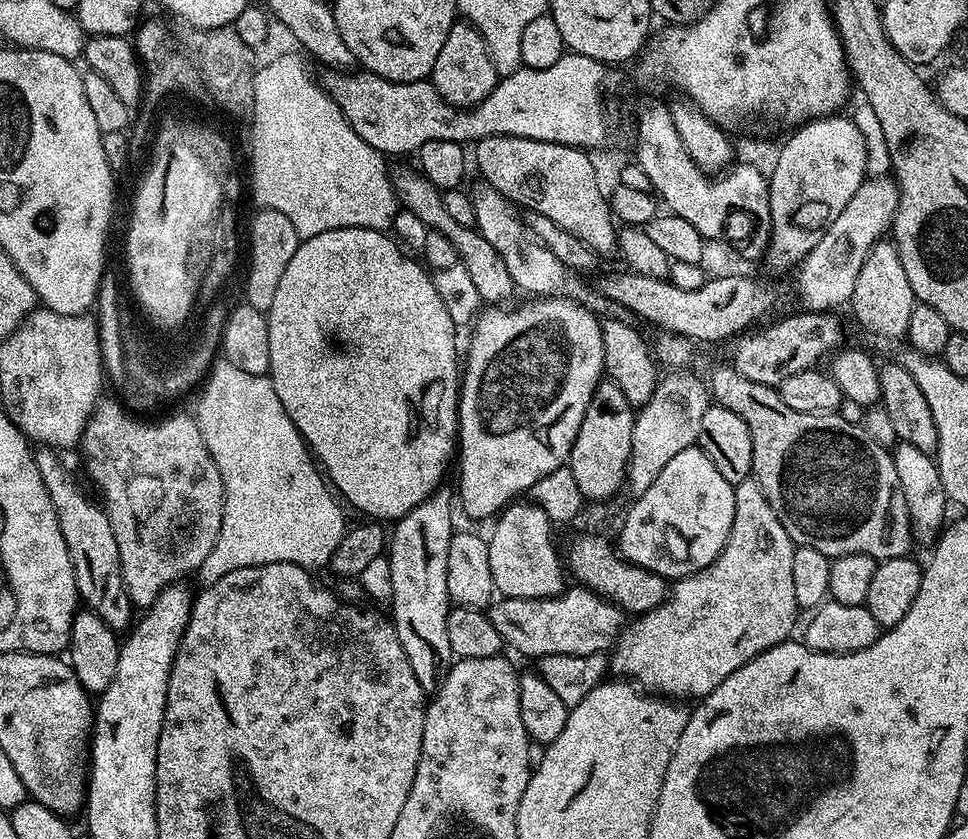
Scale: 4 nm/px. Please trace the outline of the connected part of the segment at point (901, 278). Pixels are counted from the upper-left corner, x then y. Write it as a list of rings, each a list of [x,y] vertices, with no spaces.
[[[882,238],[866,254],[862,268],[858,270],[858,278],[854,278],[850,309],[856,315],[857,322],[880,340],[896,340],[899,336],[901,339],[908,335],[910,310],[914,310],[917,302],[914,290],[910,290],[910,282],[906,279],[906,270],[902,270],[895,243]]]

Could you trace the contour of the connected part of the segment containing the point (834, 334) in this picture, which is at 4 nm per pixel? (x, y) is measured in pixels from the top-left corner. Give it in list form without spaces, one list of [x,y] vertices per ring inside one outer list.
[[[800,310],[797,316],[776,320],[754,331],[745,331],[735,341],[737,344],[732,348],[731,367],[736,368],[742,378],[750,378],[750,382],[773,386],[779,386],[783,380],[790,378],[790,374],[798,374],[798,370],[817,367],[824,355],[827,357],[841,347],[840,339],[844,336],[839,318],[831,311]]]

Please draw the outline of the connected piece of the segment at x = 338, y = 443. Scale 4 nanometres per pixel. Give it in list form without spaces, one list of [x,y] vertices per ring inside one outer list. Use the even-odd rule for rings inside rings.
[[[335,228],[314,234],[314,238],[309,240],[301,240],[298,250],[294,250],[294,258],[290,258],[282,273],[278,290],[274,293],[274,302],[270,302],[266,313],[270,330],[268,376],[274,394],[278,394],[278,402],[282,402],[286,414],[290,414],[294,426],[318,461],[331,487],[358,511],[365,512],[368,515],[365,517],[380,522],[395,522],[441,487],[443,480],[440,479],[448,468],[448,459],[451,456],[453,459],[458,448],[458,393],[462,372],[458,360],[456,364],[458,325],[450,322],[450,314],[438,295],[429,269],[419,259],[411,260],[391,235],[384,235],[388,234],[374,228]]]

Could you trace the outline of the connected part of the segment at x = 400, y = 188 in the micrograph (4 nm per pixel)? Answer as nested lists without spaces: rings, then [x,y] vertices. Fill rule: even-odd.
[[[404,170],[399,175],[396,174],[394,187],[397,199],[405,209],[416,214],[427,229],[446,234],[446,238],[450,238],[450,242],[454,242],[454,250],[458,250],[460,263],[470,273],[474,287],[478,290],[480,299],[485,305],[500,306],[505,303],[503,300],[510,299],[514,294],[517,295],[517,286],[513,278],[510,278],[510,273],[506,270],[502,258],[498,256],[498,251],[486,242],[486,238],[475,227],[459,225],[458,222],[454,222],[454,218],[443,206],[441,189],[435,188],[421,173],[414,170],[413,172]]]

